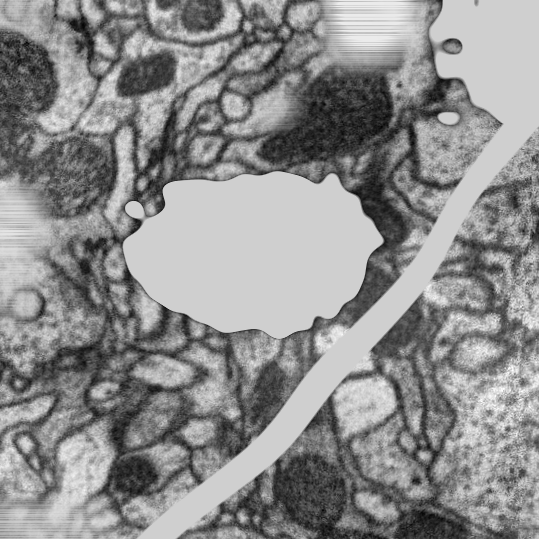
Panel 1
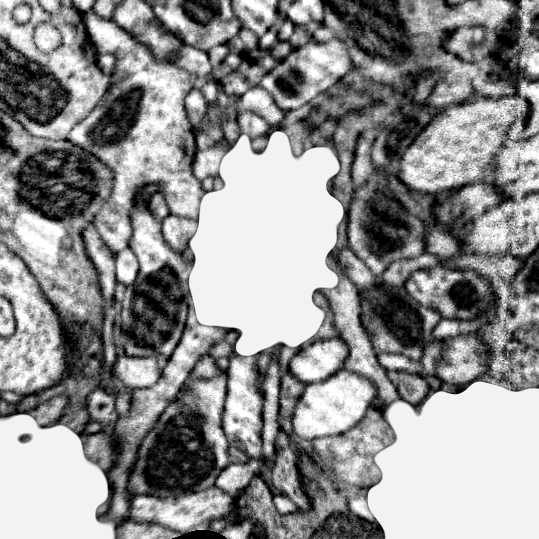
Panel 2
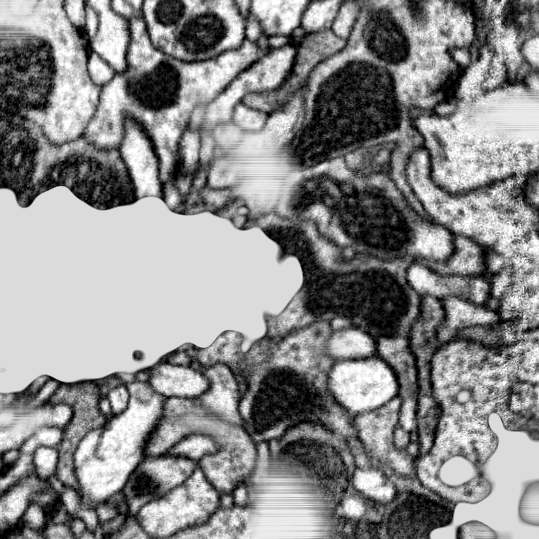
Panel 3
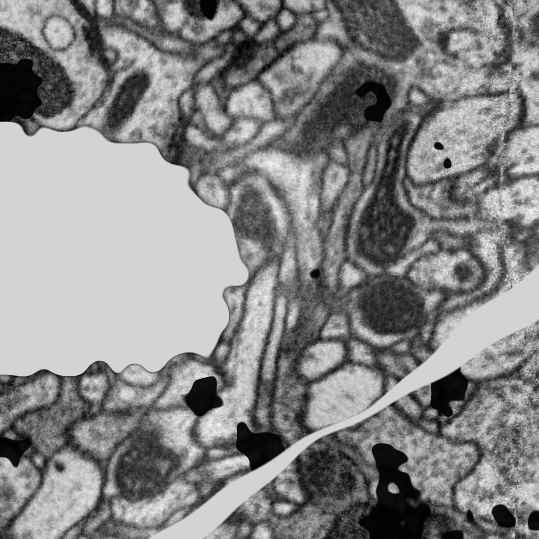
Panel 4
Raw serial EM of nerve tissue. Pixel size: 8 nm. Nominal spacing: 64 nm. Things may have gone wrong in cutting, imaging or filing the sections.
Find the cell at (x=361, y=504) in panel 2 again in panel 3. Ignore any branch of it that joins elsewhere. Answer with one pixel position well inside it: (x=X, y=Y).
(x=375, y=485)

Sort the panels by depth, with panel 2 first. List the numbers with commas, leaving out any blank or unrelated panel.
2, 4, 1, 3

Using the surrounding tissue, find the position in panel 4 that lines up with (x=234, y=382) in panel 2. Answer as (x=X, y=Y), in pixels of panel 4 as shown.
(x=225, y=388)

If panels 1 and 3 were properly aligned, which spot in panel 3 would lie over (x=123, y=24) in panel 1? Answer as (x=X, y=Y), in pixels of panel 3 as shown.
(x=124, y=28)

